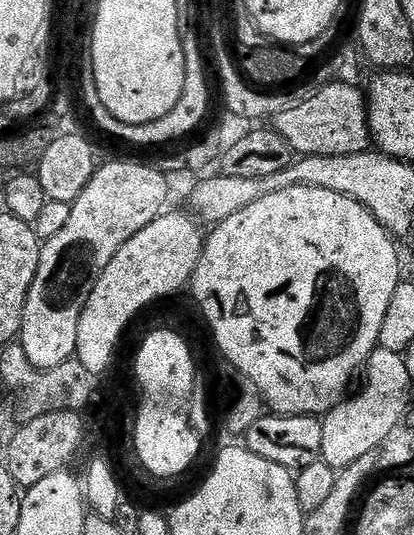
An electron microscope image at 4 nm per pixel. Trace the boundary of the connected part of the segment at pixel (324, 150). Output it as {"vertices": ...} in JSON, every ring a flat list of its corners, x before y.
{"vertices":[[327,85,322,91,318,91,318,95,306,99,306,103,292,103,289,106,289,109,284,109,281,113,279,110,275,114,274,128,282,135,282,139,286,139,286,143,290,143,293,154,306,157,341,157,369,152,372,128,368,125,368,99,363,88,356,85]]}

